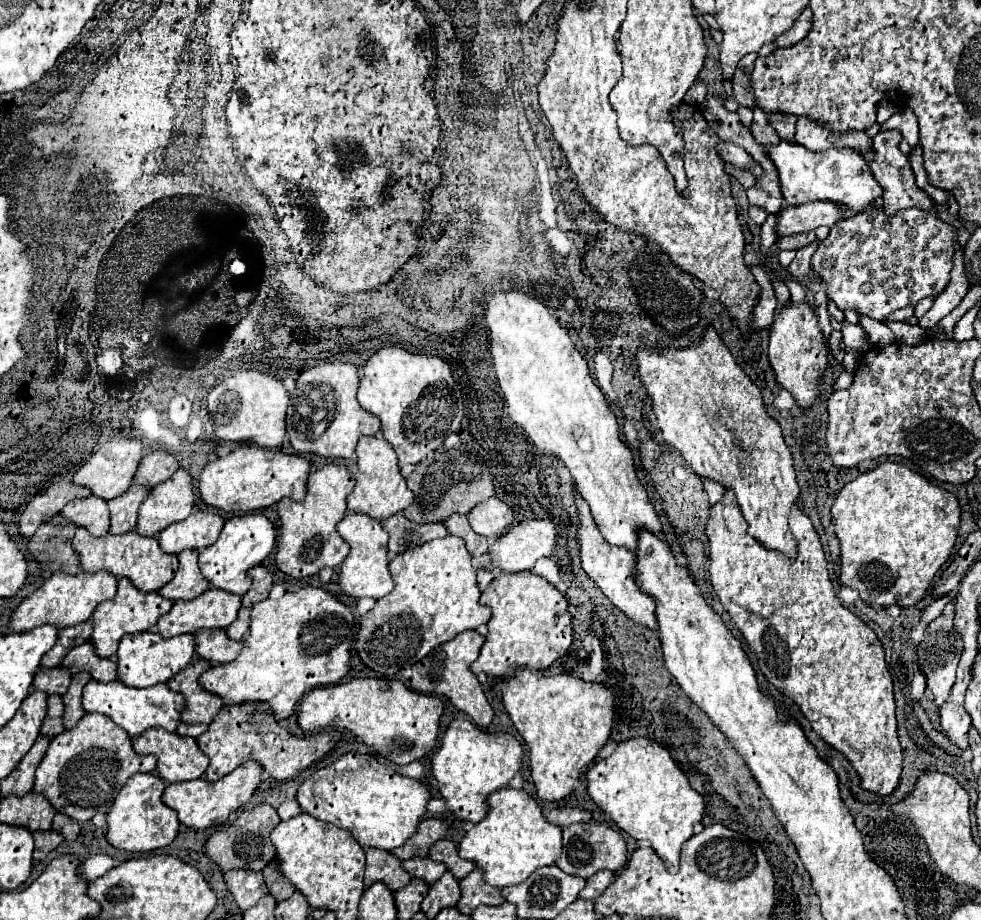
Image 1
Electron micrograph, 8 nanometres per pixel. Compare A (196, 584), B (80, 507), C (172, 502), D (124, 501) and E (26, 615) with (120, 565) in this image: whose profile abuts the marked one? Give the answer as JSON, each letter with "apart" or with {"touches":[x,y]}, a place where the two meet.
{"A":{"touches":[173,576]},"B":{"touches":[90,533]},"C":{"touches":[144,535]},"D":{"touches":[120,534]},"E":{"touches":[100,571]}}

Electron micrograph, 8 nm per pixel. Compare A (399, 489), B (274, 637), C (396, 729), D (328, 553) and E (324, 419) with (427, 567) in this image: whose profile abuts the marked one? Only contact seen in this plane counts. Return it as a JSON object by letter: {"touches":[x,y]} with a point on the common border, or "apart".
{"A":"apart","B":{"touches":[357,632]},"C":{"touches":[388,678]},"D":"apart","E":"apart"}

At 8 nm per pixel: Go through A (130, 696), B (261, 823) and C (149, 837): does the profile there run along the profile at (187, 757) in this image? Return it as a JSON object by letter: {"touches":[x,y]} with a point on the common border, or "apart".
{"A":{"touches":[154,727]},"B":"apart","C":{"touches":[160,777]}}

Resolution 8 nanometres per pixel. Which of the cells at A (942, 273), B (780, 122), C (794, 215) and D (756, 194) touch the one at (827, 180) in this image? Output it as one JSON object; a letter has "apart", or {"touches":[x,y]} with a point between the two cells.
{"A":{"touches":[858,211]},"B":{"touches":[788,141]},"C":{"touches":[816,202]},"D":{"touches":[778,178]}}

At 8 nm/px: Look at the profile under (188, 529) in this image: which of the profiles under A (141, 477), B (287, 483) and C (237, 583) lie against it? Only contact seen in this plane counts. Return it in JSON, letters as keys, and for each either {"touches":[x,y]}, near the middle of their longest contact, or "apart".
{"A":"apart","B":{"touches":[212,508]},"C":{"touches":[217,536]}}

